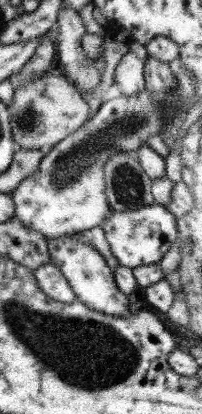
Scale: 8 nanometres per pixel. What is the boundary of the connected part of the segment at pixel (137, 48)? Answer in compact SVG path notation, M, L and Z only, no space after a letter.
M134 43L117 62L113 71L113 82L120 86L123 96L134 97L145 88L143 64L147 57L146 46Z

